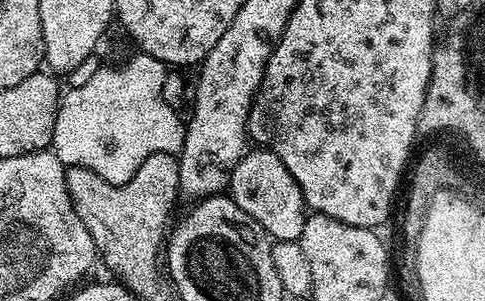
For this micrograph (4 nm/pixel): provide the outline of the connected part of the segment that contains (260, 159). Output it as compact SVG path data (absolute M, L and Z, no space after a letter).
M254 146L245 156L236 162L236 170L232 170L228 195L231 200L248 214L266 231L266 235L279 240L301 241L304 222L308 215L305 200L302 199L300 186L296 186L296 178L288 174L288 166L276 158L268 148Z

